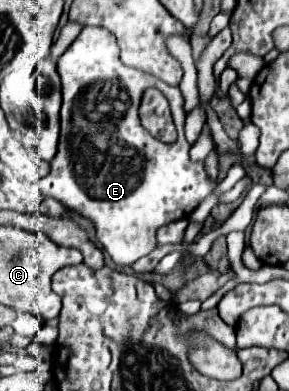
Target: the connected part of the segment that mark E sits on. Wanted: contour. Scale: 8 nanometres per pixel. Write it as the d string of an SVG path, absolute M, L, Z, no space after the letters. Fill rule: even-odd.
M83 27L79 37L69 45L69 49L57 61L57 71L61 77L61 91L63 91L61 137L59 137L59 151L51 163L51 173L39 183L41 193L63 203L73 215L89 219L95 227L97 243L109 253L109 257L117 265L131 265L137 259L149 255L157 247L155 241L157 227L169 221L189 217L205 201L205 197L209 197L215 191L215 187L219 187L227 171L235 165L235 157L231 153L217 153L219 175L215 181L207 175L203 161L191 161L189 143L183 133L185 109L183 109L181 89L167 85L165 81L157 79L151 73L125 67L119 61L115 35L103 27ZM149 87L159 89L171 103L173 121L179 133L179 139L175 143L163 143L141 127L139 103L141 103L141 95Z

